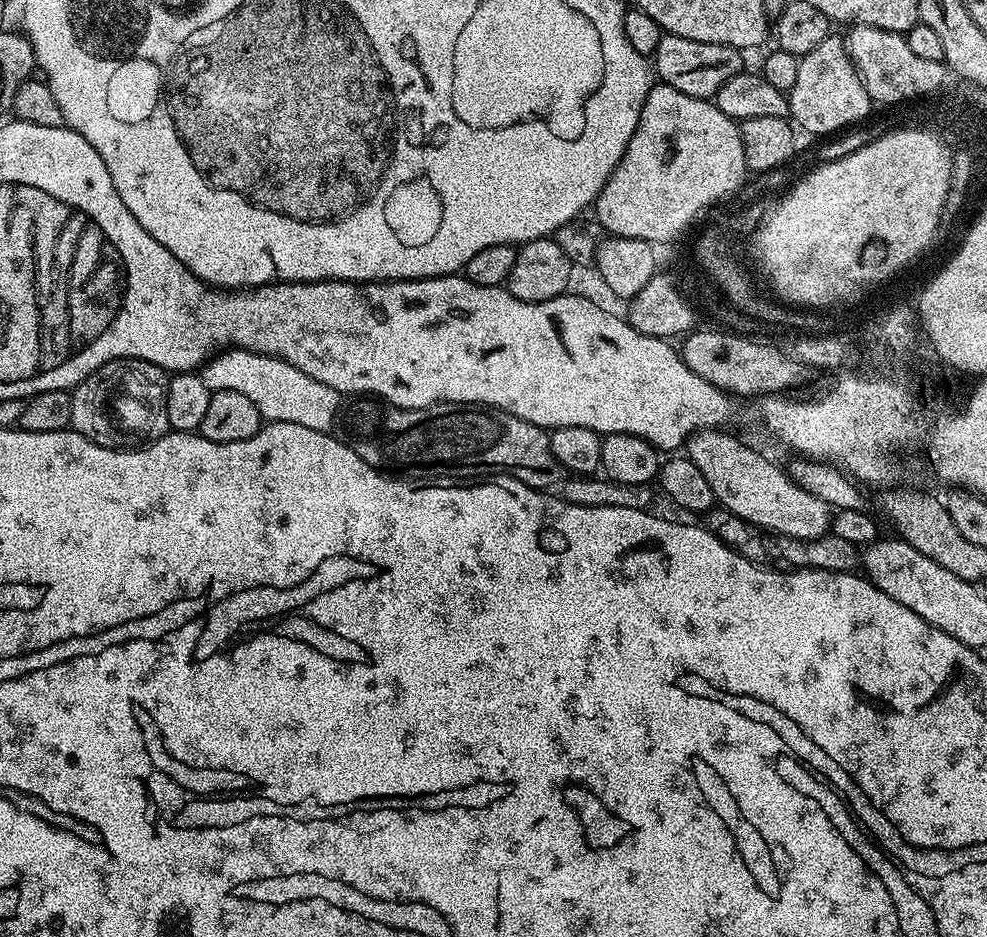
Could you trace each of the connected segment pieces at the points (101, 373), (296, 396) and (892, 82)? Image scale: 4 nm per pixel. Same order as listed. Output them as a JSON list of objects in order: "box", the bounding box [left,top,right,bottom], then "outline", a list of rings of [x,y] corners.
[{"box":[71,360,170,450],"outline":[[[111,360],[98,370],[94,370],[81,384],[71,389],[72,427],[71,431],[82,434],[90,442],[103,448],[117,450],[135,450],[147,446],[153,440],[167,436],[170,429],[166,418],[166,390],[169,377],[163,368],[154,366],[145,360]]]},{"box":[202,347,342,433],"outline":[[[229,347],[213,355],[203,365],[202,375],[209,388],[217,392],[238,390],[238,394],[254,402],[264,422],[298,422],[298,426],[306,426],[306,430],[331,433],[336,423],[336,409],[342,403],[341,393],[325,384],[316,384],[314,378],[302,374],[302,370],[277,356],[261,356],[258,352],[247,352],[245,348]]]},{"box":[847,26,944,105],"outline":[[[859,26],[849,27],[847,32],[848,56],[860,76],[862,86],[868,92],[869,100],[877,105],[896,104],[899,100],[908,100],[911,96],[924,96],[927,92],[935,93],[939,89],[944,72],[934,62],[926,62],[926,58],[917,58],[910,46],[906,46],[901,33]]]}]

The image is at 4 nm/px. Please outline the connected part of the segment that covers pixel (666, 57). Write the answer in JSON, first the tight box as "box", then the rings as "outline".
{"box":[654,35,745,100],"outline":[[[661,35],[658,42],[658,50],[654,57],[654,72],[663,83],[674,86],[674,90],[682,90],[682,94],[690,94],[694,98],[707,100],[715,97],[719,90],[730,78],[734,78],[745,67],[741,49],[722,46],[714,42],[694,42],[694,38],[682,38],[681,36]]]}

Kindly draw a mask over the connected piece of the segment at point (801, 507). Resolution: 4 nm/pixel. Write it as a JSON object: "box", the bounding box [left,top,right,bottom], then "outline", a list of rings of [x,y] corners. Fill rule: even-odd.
{"box":[686,430,833,540],"outline":[[[701,430],[689,438],[686,445],[686,455],[702,475],[710,482],[710,490],[714,490],[716,504],[726,509],[730,514],[742,518],[747,524],[753,524],[757,530],[764,528],[776,536],[789,536],[799,540],[817,540],[819,536],[829,535],[832,527],[833,509],[822,498],[810,494],[810,490],[802,490],[793,482],[783,467],[779,468],[772,460],[767,460],[760,452],[755,452],[748,444],[743,444],[736,436],[731,436],[728,430]]]}

